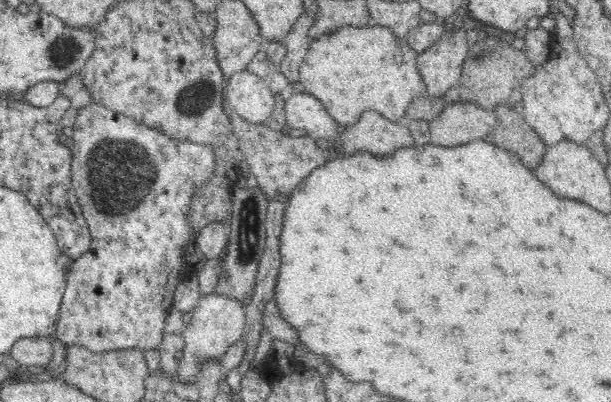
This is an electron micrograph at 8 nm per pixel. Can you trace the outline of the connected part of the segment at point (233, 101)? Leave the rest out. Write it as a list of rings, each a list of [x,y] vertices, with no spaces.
[[[246,68],[229,78],[226,90],[230,108],[247,122],[263,124],[273,114],[273,92],[257,74]]]

